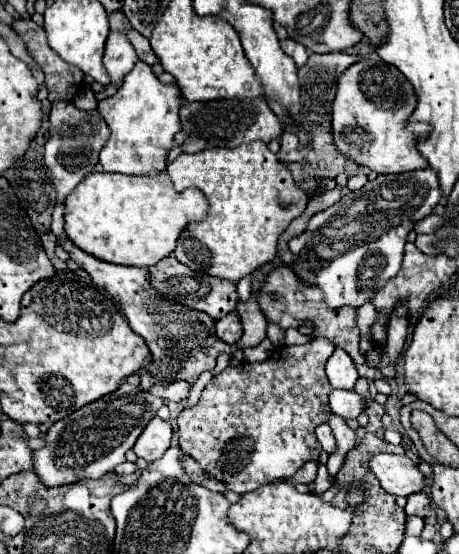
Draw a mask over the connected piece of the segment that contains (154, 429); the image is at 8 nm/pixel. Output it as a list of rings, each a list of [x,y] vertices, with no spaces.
[[[153,417],[151,423],[147,423],[143,433],[139,435],[137,443],[133,445],[133,451],[137,457],[143,457],[145,461],[155,461],[169,449],[171,437],[173,437],[171,421]]]

